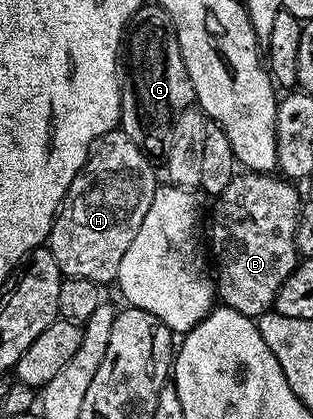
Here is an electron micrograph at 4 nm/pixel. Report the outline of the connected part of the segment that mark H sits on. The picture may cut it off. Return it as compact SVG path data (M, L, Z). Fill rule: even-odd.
M122 130L106 132L91 143L87 161L81 166L77 178L73 178L63 203L59 205L55 225L51 227L49 247L64 277L85 278L100 286L106 286L118 277L121 258L125 250L129 250L133 238L137 238L137 230L141 230L141 222L145 222L145 214L149 214L157 187L155 168L139 147Z

